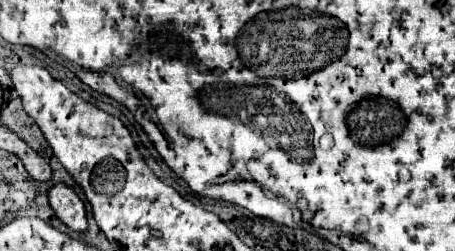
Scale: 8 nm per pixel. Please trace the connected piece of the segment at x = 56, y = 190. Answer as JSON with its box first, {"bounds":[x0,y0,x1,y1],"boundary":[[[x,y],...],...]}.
{"bounds":[49,184,87,232],"boundary":[[[55,184],[49,190],[49,204],[55,210],[55,216],[75,232],[87,232],[85,206],[79,196],[65,184]]]}

